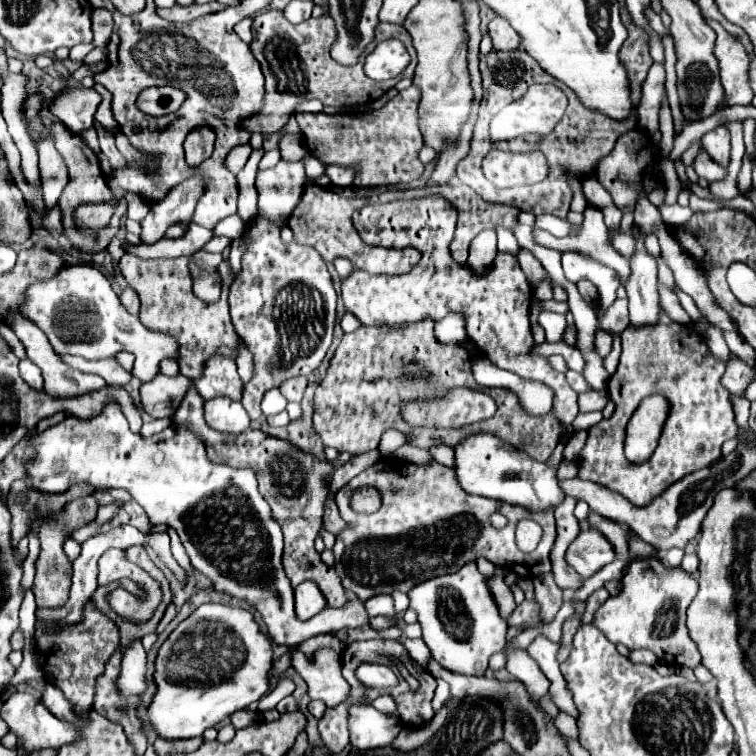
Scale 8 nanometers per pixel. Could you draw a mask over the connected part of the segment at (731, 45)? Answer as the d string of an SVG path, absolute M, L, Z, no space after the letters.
M706 20L718 34L716 40L716 58L720 66L722 86L724 86L724 100L726 104L750 104L752 90L748 86L748 64L750 58L744 46L730 36L718 22Z

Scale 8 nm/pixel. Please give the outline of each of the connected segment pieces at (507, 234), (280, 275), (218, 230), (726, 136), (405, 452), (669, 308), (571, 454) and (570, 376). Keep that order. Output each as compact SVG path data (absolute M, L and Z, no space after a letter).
M498 226L498 228L494 228L494 230L498 232L498 252L511 254L520 252L520 246L518 246L518 242L516 242L514 234L512 234L508 228L504 228L504 226Z
M258 214L246 228L242 272L230 286L228 302L234 330L254 356L254 376L244 384L242 404L256 420L262 416L260 402L266 390L280 388L288 378L312 374L324 360L332 344L336 292L318 252L302 244L284 244L280 226Z
M232 214L232 216L218 222L218 226L214 228L214 236L228 236L228 238L236 240L242 236L244 226L246 226L244 220L238 214Z
M718 126L716 130L710 130L704 138L702 138L702 148L710 154L710 158L714 162L718 162L720 166L728 166L730 162L730 132L726 126Z
M404 444L398 448L394 455L401 460L415 464L422 464L422 462L424 464L432 464L434 462L434 458L432 458L432 454L428 450L419 449L409 444Z
M658 285L658 293L660 296L660 305L668 316L674 322L682 324L682 326L691 326L691 318L680 305L676 294L662 285Z
M574 430L566 442L566 448L564 448L564 458L568 460L578 460L582 448L584 448L584 442L586 442L586 430Z
M568 370L568 372L566 372L566 380L568 380L568 384L572 386L572 390L576 390L578 394L580 394L580 392L588 392L588 390L592 390L590 384L586 382L586 378L584 378L580 372L572 372L572 370Z

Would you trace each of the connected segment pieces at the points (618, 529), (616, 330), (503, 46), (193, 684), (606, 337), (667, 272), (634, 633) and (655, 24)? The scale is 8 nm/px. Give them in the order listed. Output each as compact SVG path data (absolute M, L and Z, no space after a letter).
M594 512L588 514L588 522L590 522L590 526L602 530L602 534L614 544L618 558L628 558L628 540L626 540L626 530L624 530L624 526L618 526L618 524L612 522L612 520L608 522L606 518L600 518L600 516L596 516Z
M616 300L598 318L598 328L608 331L612 336L621 335L629 323L629 310L626 300Z
M496 16L488 24L488 34L492 38L492 44L498 52L516 52L520 48L520 36L516 30L500 16Z
M202 604L198 606L184 622L170 632L156 656L156 674L154 686L156 692L152 702L148 704L146 716L150 726L158 732L164 740L186 740L202 736L204 730L218 726L236 710L248 708L252 702L260 700L268 690L270 678L270 662L272 662L272 644L260 632L254 616L238 606L226 604Z
M598 329L595 334L594 347L597 354L600 354L602 358L609 354L612 348L612 336L601 329Z
M658 256L658 270L660 270L660 274L658 274L660 282L664 282L664 284L670 286L670 288L674 288L674 276L672 276L672 270L668 268L668 264L666 264L666 260L664 260L662 256Z
M644 558L630 562L618 596L608 598L594 614L594 626L600 628L614 644L622 642L628 650L648 648L660 662L678 668L696 668L700 664L700 652L686 628L686 608L698 592L696 578L680 566L668 568L658 558Z
M646 6L644 8L644 14L646 14L646 18L648 18L648 22L650 22L650 26L656 30L656 32L660 35L671 35L669 29L664 26L662 20L660 20L660 16L650 8L650 6Z

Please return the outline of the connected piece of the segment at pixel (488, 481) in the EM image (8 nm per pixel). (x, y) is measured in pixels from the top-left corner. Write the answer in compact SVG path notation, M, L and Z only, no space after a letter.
M478 434L468 436L456 448L456 476L464 492L486 496L492 500L502 500L514 506L522 506L530 512L542 512L556 508L566 494L558 486L556 480L556 466L540 464L534 458L526 456L522 450L514 448L512 444L502 442L496 436Z

